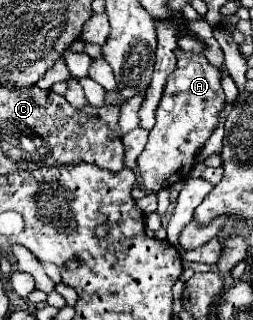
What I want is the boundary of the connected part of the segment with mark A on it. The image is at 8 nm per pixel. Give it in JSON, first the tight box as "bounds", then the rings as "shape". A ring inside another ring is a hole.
{"bounds":[136,50,224,192],"shape":[[[178,50],[176,70],[168,76],[160,104],[156,108],[156,124],[150,130],[146,148],[136,160],[142,184],[150,192],[172,186],[188,176],[194,166],[194,156],[210,138],[218,124],[218,114],[224,108],[224,92],[220,86],[220,70],[214,68],[204,54]]]}

